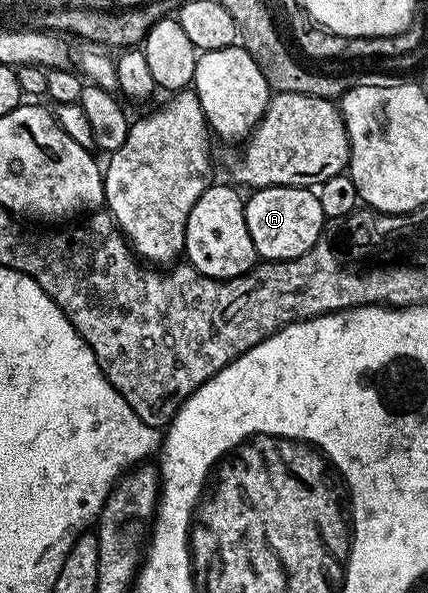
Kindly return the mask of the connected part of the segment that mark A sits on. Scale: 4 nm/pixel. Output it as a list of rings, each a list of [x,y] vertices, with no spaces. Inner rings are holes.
[[[269,185],[266,189],[253,190],[249,195],[251,197],[245,198],[248,235],[252,235],[252,243],[262,261],[291,261],[304,255],[304,251],[314,246],[327,224],[328,219],[320,207],[320,199],[313,188],[297,185]]]

